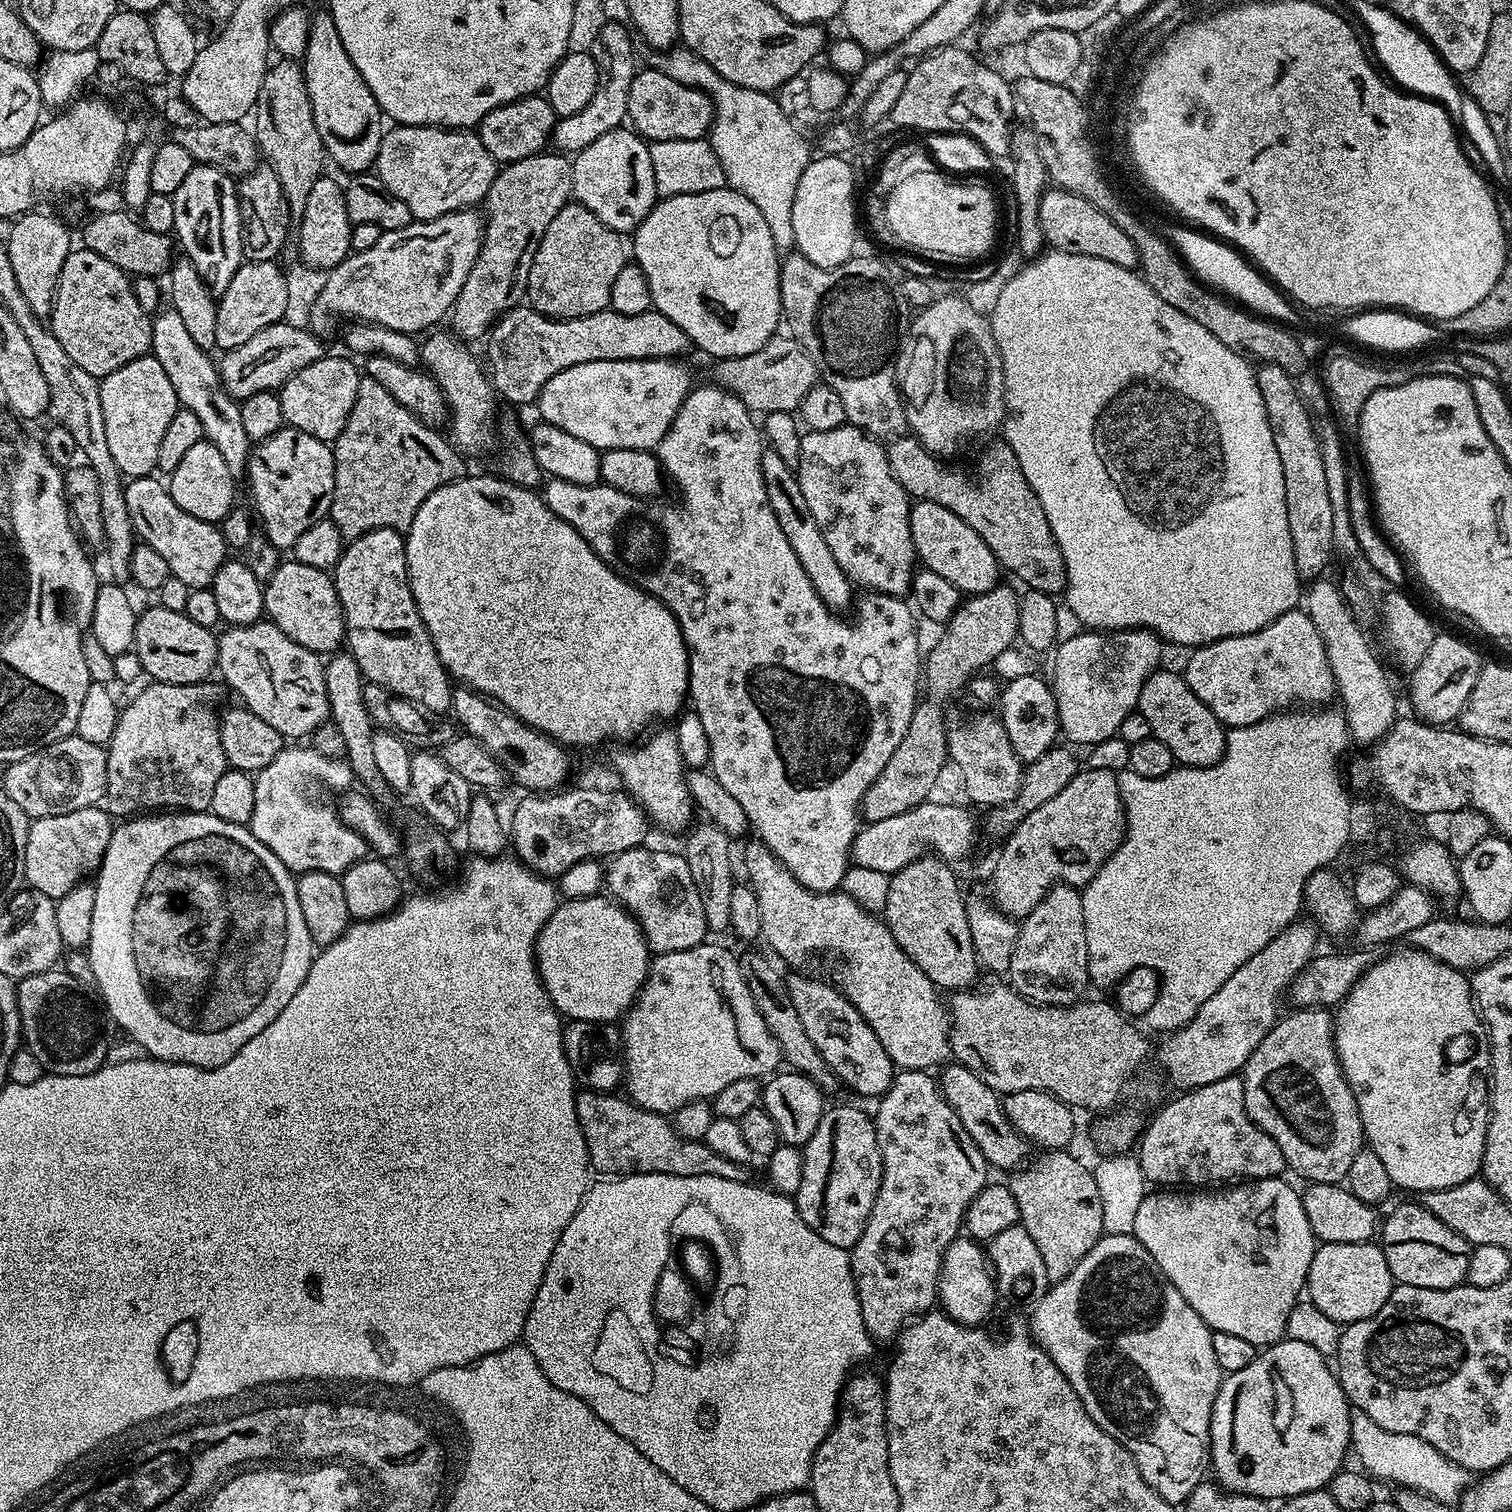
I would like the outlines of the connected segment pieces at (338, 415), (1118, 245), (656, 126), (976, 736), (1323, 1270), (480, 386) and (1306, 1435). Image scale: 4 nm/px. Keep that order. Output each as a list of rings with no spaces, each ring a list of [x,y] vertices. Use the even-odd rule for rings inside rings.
[[[325,354],[318,362],[310,362],[310,366],[298,370],[283,384],[278,395],[285,425],[314,434],[314,438],[325,442],[335,441],[346,426],[346,418],[350,418],[350,410],[354,410],[354,398],[362,379],[362,372],[351,364],[351,359],[348,360]]]
[[[1048,190],[1040,197],[1040,225],[1049,249],[1114,262],[1114,266],[1135,269],[1140,255],[1129,236],[1086,198],[1063,190]]]
[[[651,66],[645,68],[645,72],[644,69],[637,71],[634,82],[630,82],[628,120],[631,127],[648,142],[668,139],[698,140],[707,137],[714,115],[712,99],[699,88],[676,82]]]
[[[980,712],[977,716],[968,716],[961,724],[949,723],[946,728],[948,739],[948,760],[956,763],[960,776],[964,779],[964,792],[976,804],[988,804],[987,806],[999,806],[1009,804],[1016,797],[1020,789],[1020,783],[1024,777],[1025,765],[1014,754],[1014,748],[1010,746],[1010,738],[1004,736],[1004,725],[1000,722],[999,715],[988,712]]]
[[[1321,1243],[1310,1262],[1306,1296],[1313,1306],[1334,1323],[1347,1326],[1378,1314],[1378,1310],[1386,1306],[1393,1287],[1390,1266],[1386,1266],[1384,1250],[1379,1243]]]
[[[447,331],[435,332],[429,333],[430,336],[424,344],[421,343],[421,363],[445,395],[450,411],[450,424],[452,420],[450,434],[455,445],[461,449],[478,450],[492,438],[495,389],[487,373],[482,372],[469,350],[471,347],[465,341]]]
[[[1289,1338],[1267,1345],[1257,1351],[1250,1366],[1227,1373],[1221,1379],[1210,1418],[1210,1468],[1213,1473],[1216,1471],[1215,1483],[1229,1492],[1259,1496],[1269,1502],[1327,1489],[1332,1475],[1341,1471],[1344,1455],[1350,1452],[1352,1413],[1335,1371],[1318,1350]]]

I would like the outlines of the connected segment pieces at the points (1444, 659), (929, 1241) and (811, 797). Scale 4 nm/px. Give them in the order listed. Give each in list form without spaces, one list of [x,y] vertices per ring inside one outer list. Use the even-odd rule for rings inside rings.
[[[1437,635],[1436,640],[1426,650],[1426,658],[1411,669],[1408,680],[1408,700],[1417,717],[1425,724],[1448,726],[1459,717],[1462,706],[1466,706],[1466,698],[1470,698],[1470,690],[1474,690],[1474,682],[1478,682],[1478,674],[1482,667],[1482,659],[1464,640],[1456,636]]]
[[[924,1070],[897,1071],[892,1085],[879,1097],[880,1109],[874,1112],[878,1150],[882,1154],[882,1182],[864,1223],[862,1238],[850,1249],[850,1259],[862,1322],[876,1342],[895,1341],[909,1322],[933,1311],[944,1252],[961,1235],[964,1211],[990,1180],[988,1160],[966,1134],[962,1118],[958,1118],[937,1081],[935,1084],[928,1076],[931,1075]]]
[[[719,386],[711,387],[693,387],[658,449],[661,457],[680,456],[680,508],[631,496],[603,482],[575,484],[552,478],[543,485],[542,495],[546,506],[550,506],[550,510],[554,510],[558,518],[562,518],[562,522],[570,522],[570,526],[574,526],[574,530],[578,530],[578,534],[586,538],[594,554],[598,554],[615,572],[626,573],[627,579],[652,596],[657,596],[674,613],[684,635],[684,645],[688,648],[688,696],[692,700],[691,707],[698,714],[698,718],[702,718],[706,738],[710,738],[712,775],[718,778],[718,782],[722,782],[722,786],[726,786],[726,791],[741,804],[742,810],[746,810],[751,831],[760,835],[757,836],[759,843],[765,844],[783,862],[792,877],[815,892],[835,892],[841,887],[844,875],[850,867],[852,843],[858,831],[858,805],[863,801],[868,787],[878,778],[878,774],[882,774],[882,766],[890,762],[890,754],[898,750],[918,703],[922,650],[920,652],[920,644],[916,641],[917,617],[909,601],[899,596],[869,595],[868,604],[872,607],[872,613],[862,617],[857,624],[847,624],[840,620],[844,618],[824,605],[810,578],[806,578],[806,570],[802,570],[798,554],[794,554],[790,542],[786,542],[786,534],[782,534],[782,526],[778,526],[774,510],[770,510],[770,498],[766,498],[766,482],[762,482],[760,461],[766,444],[757,421],[756,424],[752,421],[755,420],[753,413],[749,412],[748,407],[734,393]]]

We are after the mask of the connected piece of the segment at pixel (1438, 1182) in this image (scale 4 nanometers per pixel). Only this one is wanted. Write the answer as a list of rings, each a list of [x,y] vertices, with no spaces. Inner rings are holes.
[[[1411,946],[1404,948],[1404,950],[1390,953],[1388,958],[1378,961],[1377,964],[1369,963],[1360,977],[1352,983],[1351,988],[1348,989],[1348,995],[1340,1001],[1334,1012],[1334,1043],[1336,1061],[1344,1071],[1346,1082],[1354,1094],[1354,1102],[1358,1106],[1367,1147],[1372,1148],[1374,1154],[1378,1154],[1382,1166],[1386,1166],[1386,1174],[1390,1174],[1392,1183],[1397,1189],[1409,1188],[1413,1194],[1419,1194],[1458,1186],[1462,1182],[1473,1179],[1481,1171],[1488,1133],[1492,1053],[1488,1042],[1488,1030],[1476,1007],[1469,977],[1461,969],[1446,966],[1428,953]]]

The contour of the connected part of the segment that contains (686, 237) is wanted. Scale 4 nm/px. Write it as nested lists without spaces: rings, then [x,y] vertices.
[[[723,186],[702,193],[665,196],[638,225],[631,240],[631,255],[636,255],[635,263],[646,274],[646,282],[650,282],[652,308],[670,318],[706,355],[727,358],[754,354],[754,350],[777,335],[776,327],[782,324],[782,256],[760,209],[744,194]]]

